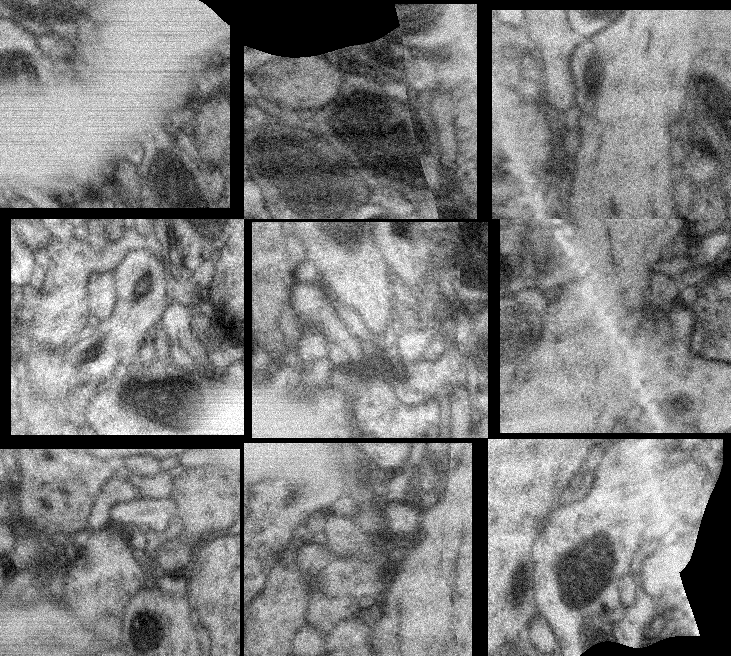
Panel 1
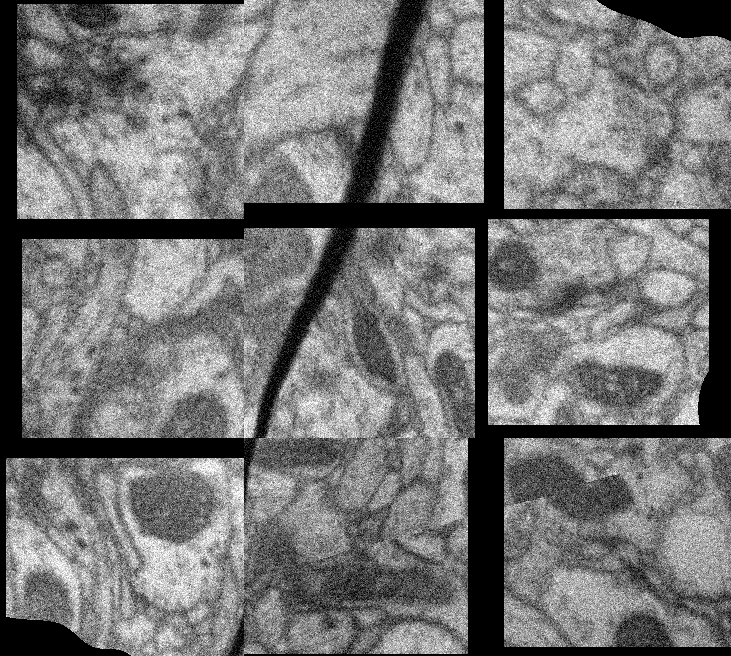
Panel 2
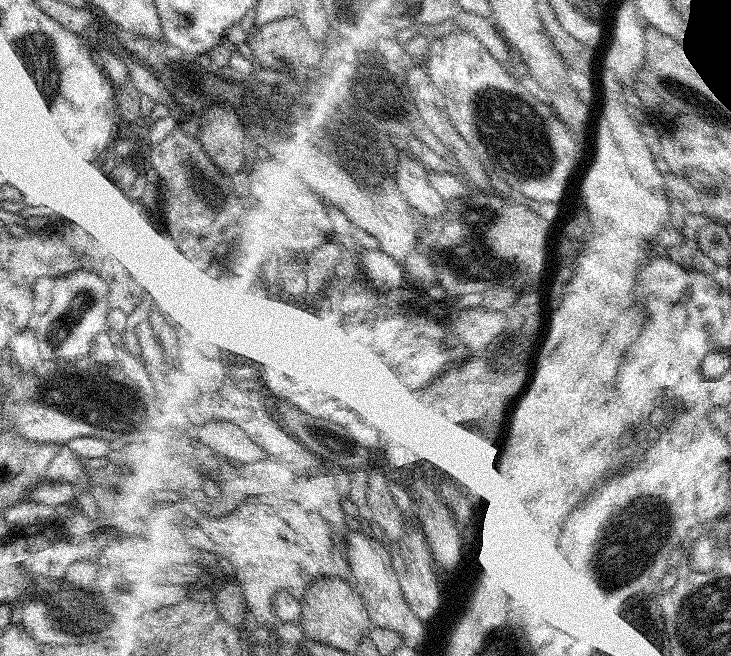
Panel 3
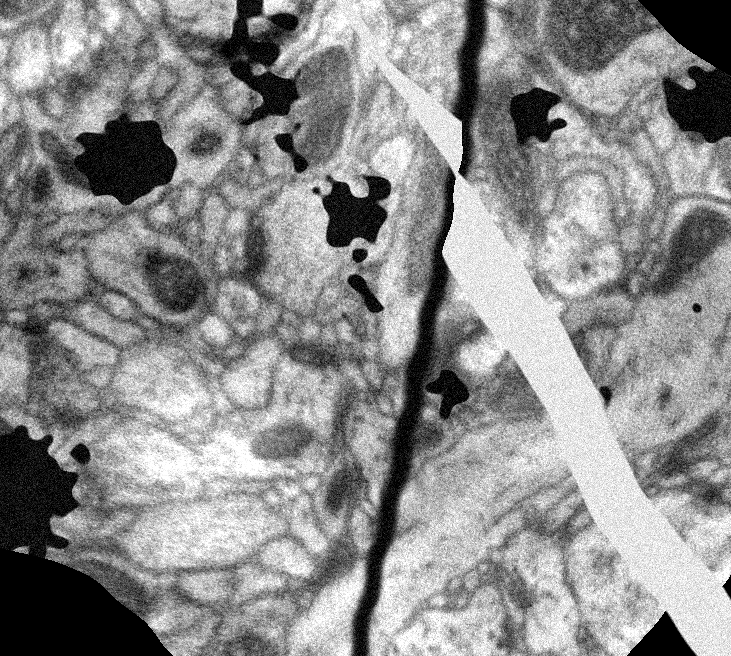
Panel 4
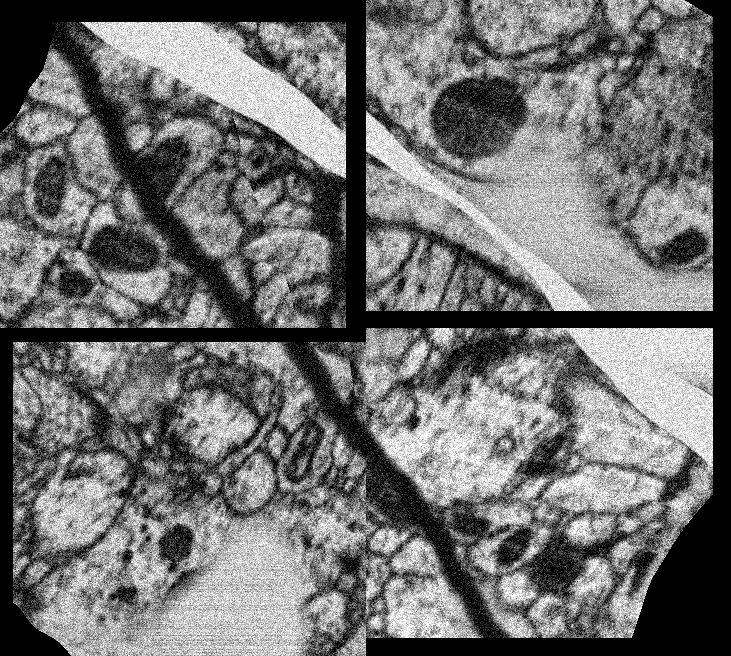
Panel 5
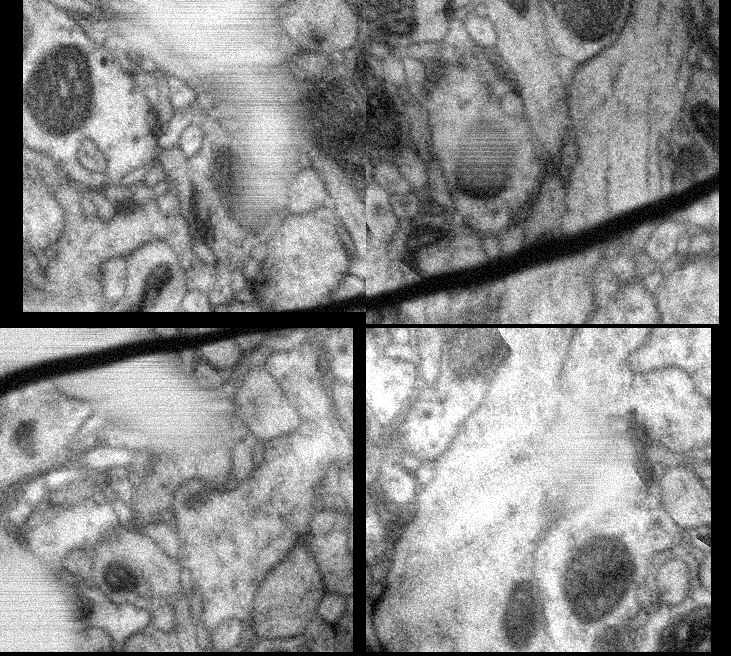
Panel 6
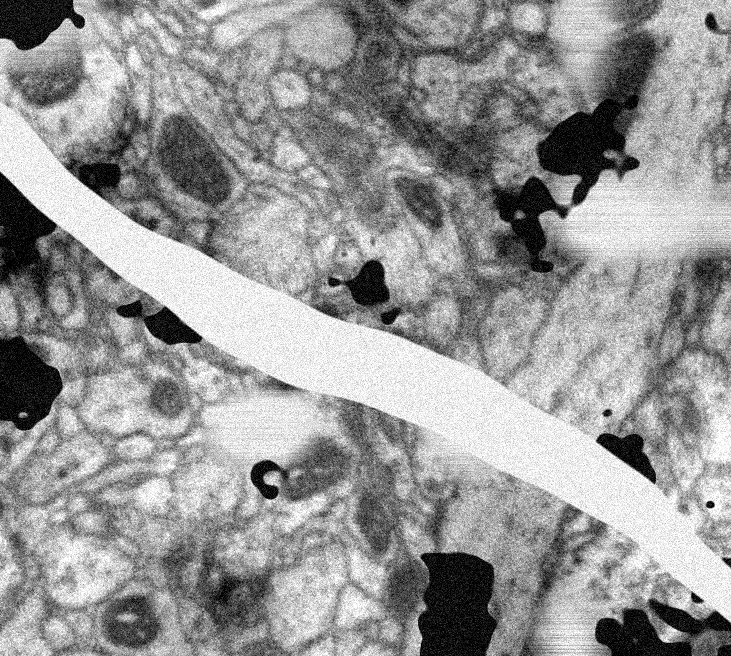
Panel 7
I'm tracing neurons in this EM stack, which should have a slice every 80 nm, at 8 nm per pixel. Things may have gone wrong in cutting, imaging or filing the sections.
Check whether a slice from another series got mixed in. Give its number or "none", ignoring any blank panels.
5

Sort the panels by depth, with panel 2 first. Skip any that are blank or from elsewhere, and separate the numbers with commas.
2, 3, 6, 1, 4, 7

